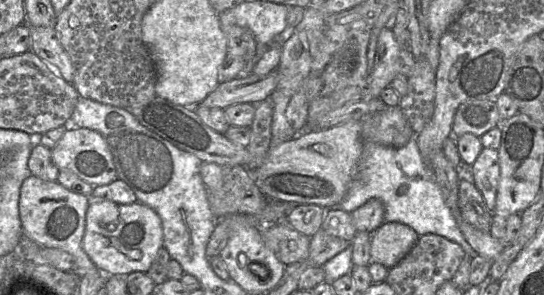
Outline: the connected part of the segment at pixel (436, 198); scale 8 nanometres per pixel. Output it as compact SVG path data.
M416 136L401 148L364 142L356 176L343 200L333 208L351 213L371 199L382 201L385 208L383 223L404 223L419 236L440 235L459 244L470 258L477 255L447 206L435 173L421 156Z

